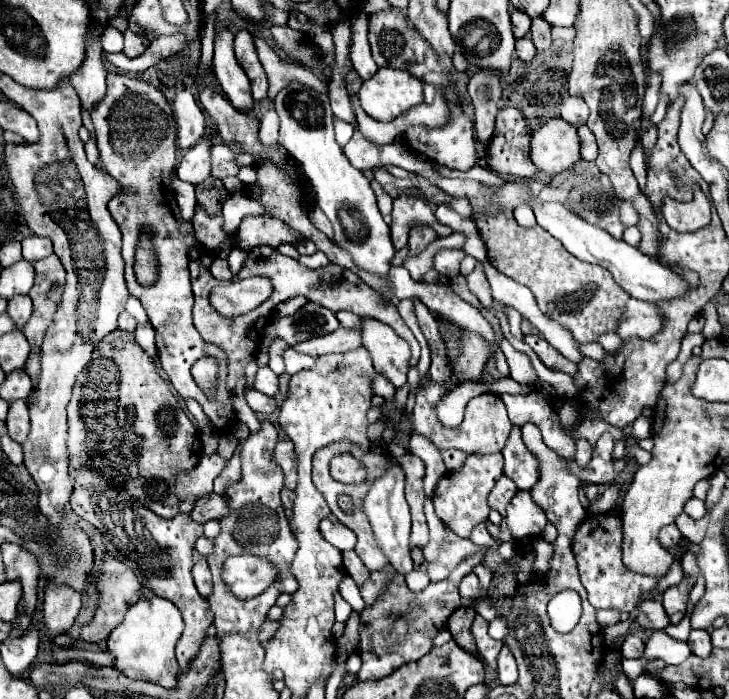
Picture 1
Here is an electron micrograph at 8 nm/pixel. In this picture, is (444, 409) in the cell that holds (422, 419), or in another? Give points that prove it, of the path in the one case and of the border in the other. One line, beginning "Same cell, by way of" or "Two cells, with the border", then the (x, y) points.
Two cells, with the border (448, 393), (438, 401), (434, 413), (436, 419), (443, 426), (449, 428), (458, 428), (463, 423), (464, 409), (466, 409), (467, 404), (481, 394)

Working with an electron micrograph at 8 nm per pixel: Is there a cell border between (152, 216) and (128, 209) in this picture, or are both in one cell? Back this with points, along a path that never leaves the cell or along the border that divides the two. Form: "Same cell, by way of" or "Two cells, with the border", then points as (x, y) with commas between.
Same cell, by way of (141, 217)

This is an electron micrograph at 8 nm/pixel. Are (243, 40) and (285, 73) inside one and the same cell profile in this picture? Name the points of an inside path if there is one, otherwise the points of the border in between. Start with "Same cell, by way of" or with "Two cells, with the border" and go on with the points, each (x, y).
Two cells, with the border (254, 34), (257, 54), (269, 81), (267, 101)

